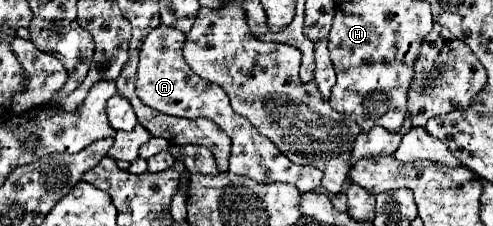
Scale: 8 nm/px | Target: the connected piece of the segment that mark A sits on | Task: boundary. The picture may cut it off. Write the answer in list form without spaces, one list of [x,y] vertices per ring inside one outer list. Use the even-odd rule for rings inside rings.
[[[160,24],[154,28],[140,50],[140,64],[136,72],[136,94],[138,98],[164,114],[180,116],[180,118],[208,118],[216,122],[230,138],[232,138],[232,154],[230,154],[230,172],[248,176],[256,182],[286,182],[296,186],[300,192],[312,192],[322,186],[322,172],[314,166],[296,166],[290,162],[266,136],[262,136],[246,118],[238,116],[226,92],[216,86],[208,84],[204,78],[194,74],[190,66],[184,62],[182,46],[184,46],[184,32]]]

